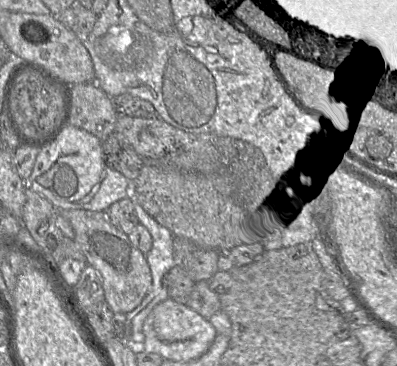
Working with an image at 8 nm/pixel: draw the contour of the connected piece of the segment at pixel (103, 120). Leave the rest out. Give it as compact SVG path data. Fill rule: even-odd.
M96 83L73 85L70 95L72 100L70 125L86 130L101 142L115 133L119 114L114 99Z

